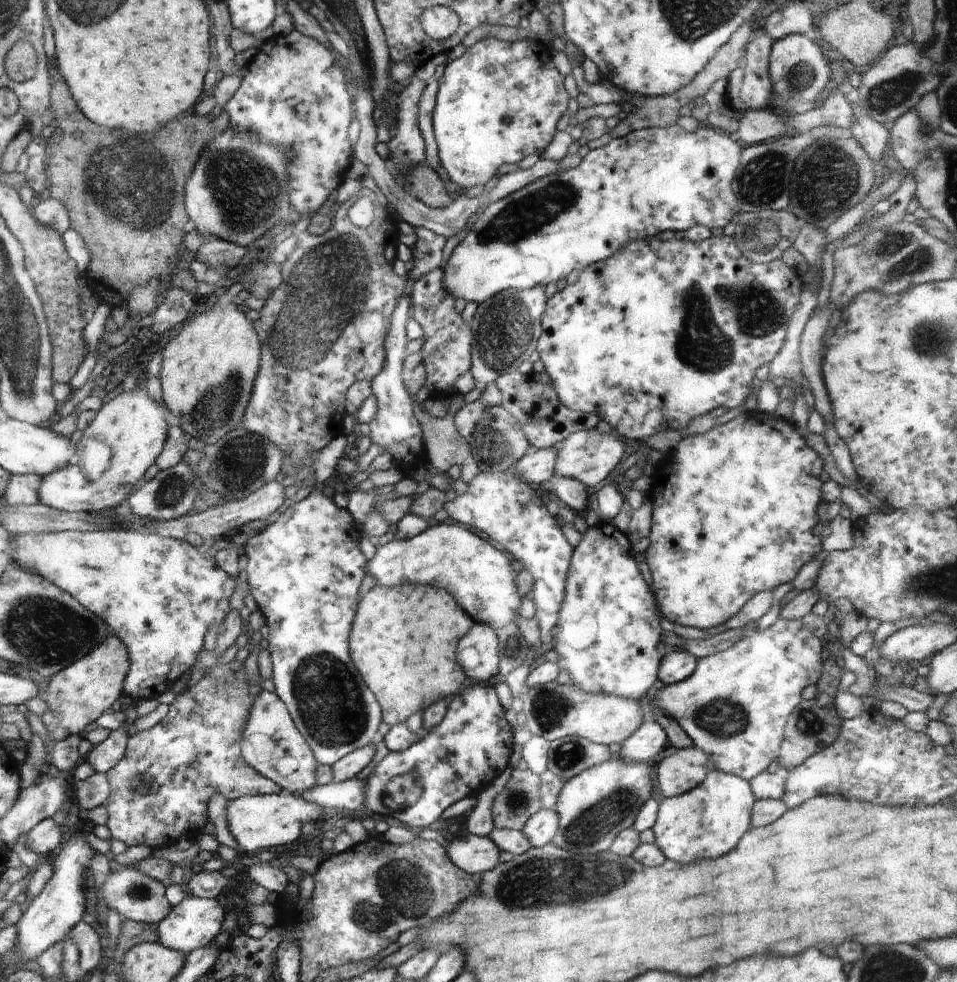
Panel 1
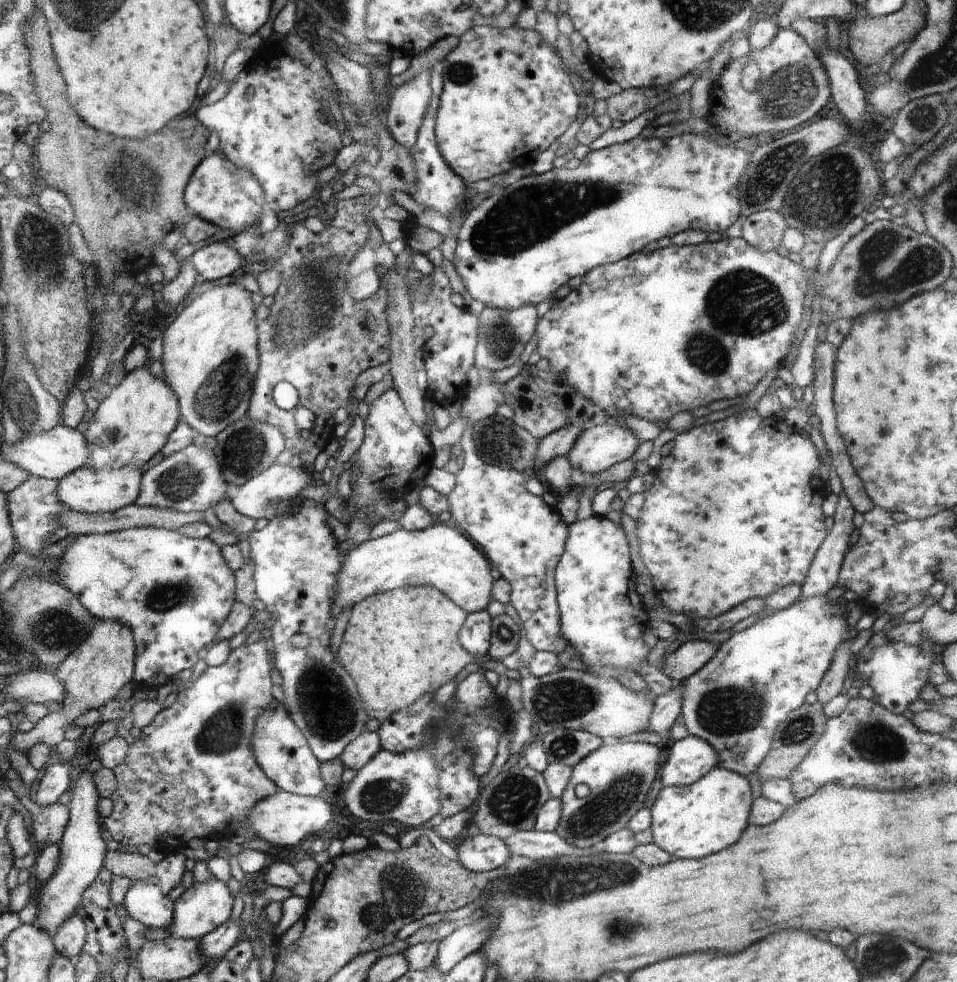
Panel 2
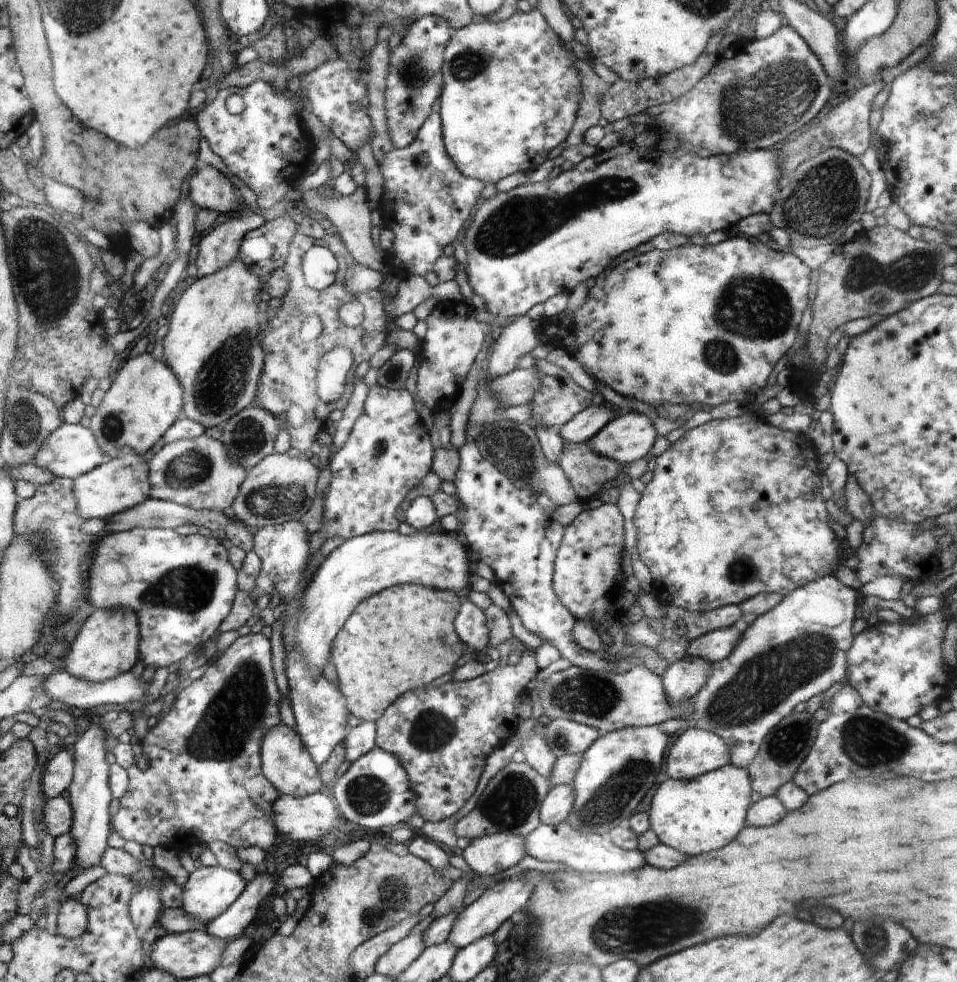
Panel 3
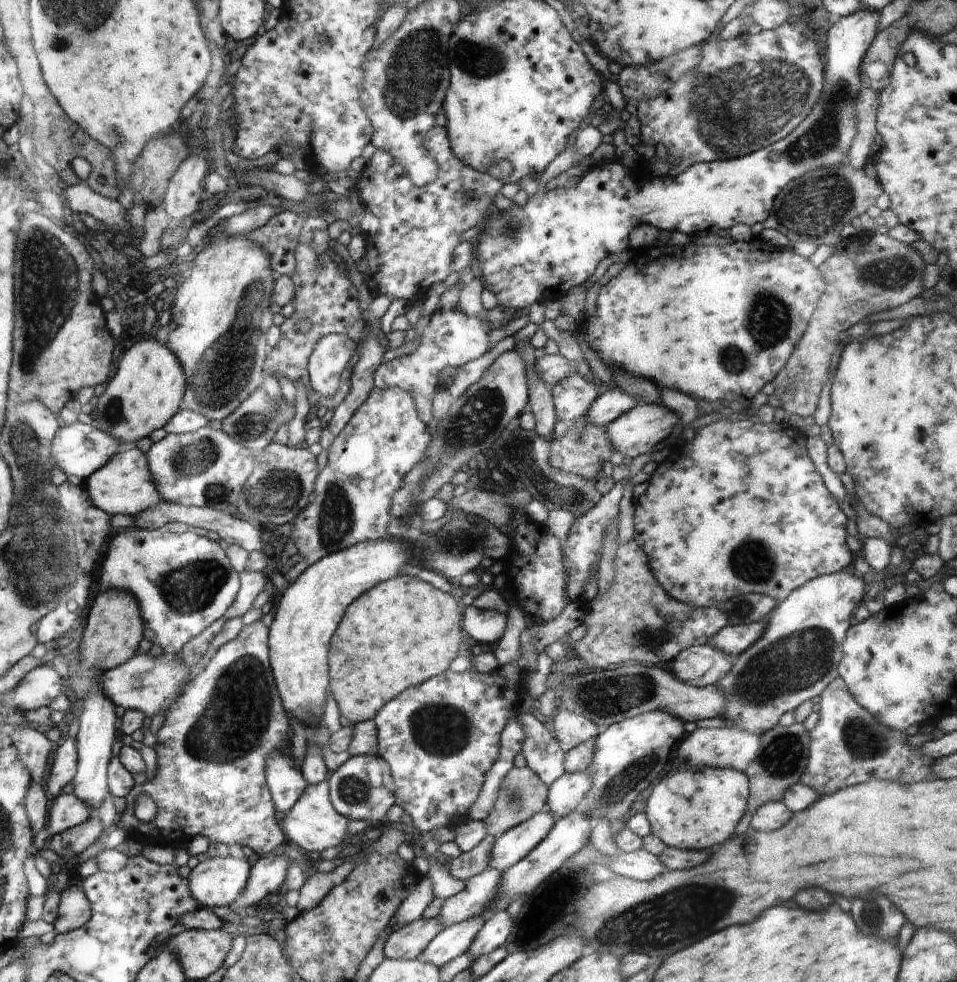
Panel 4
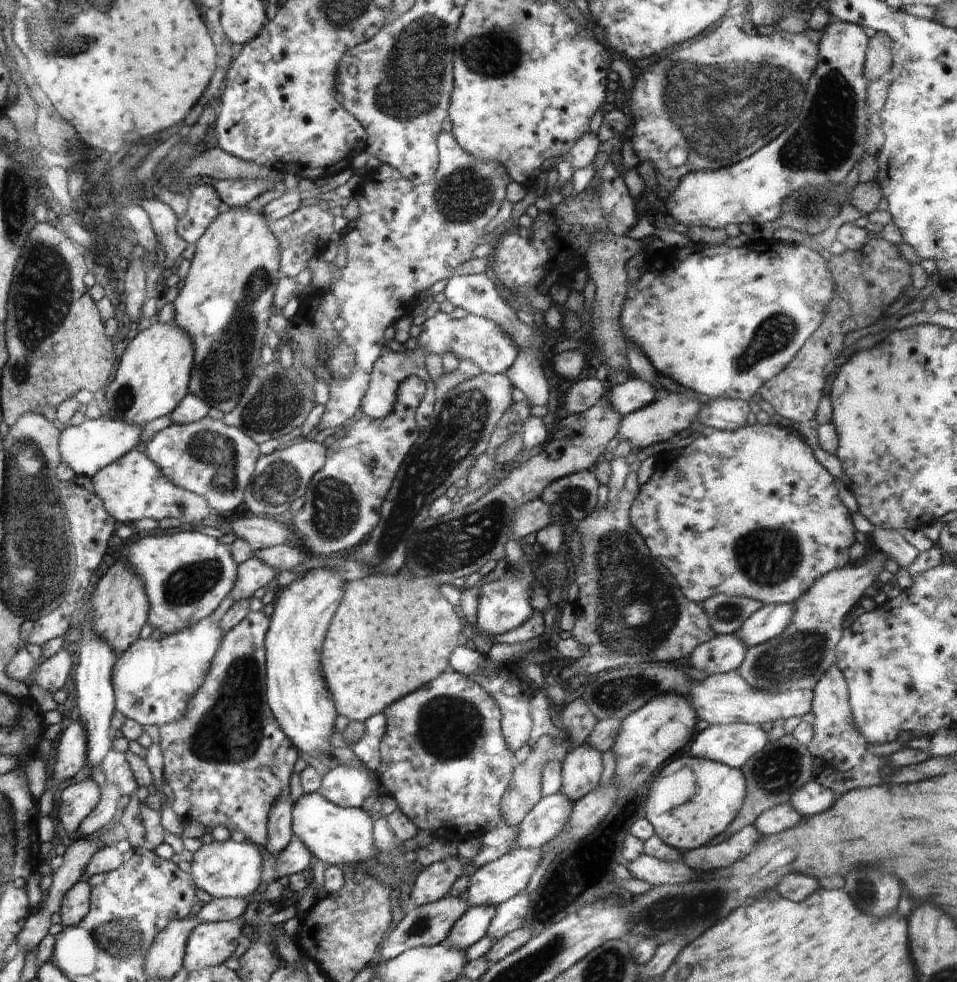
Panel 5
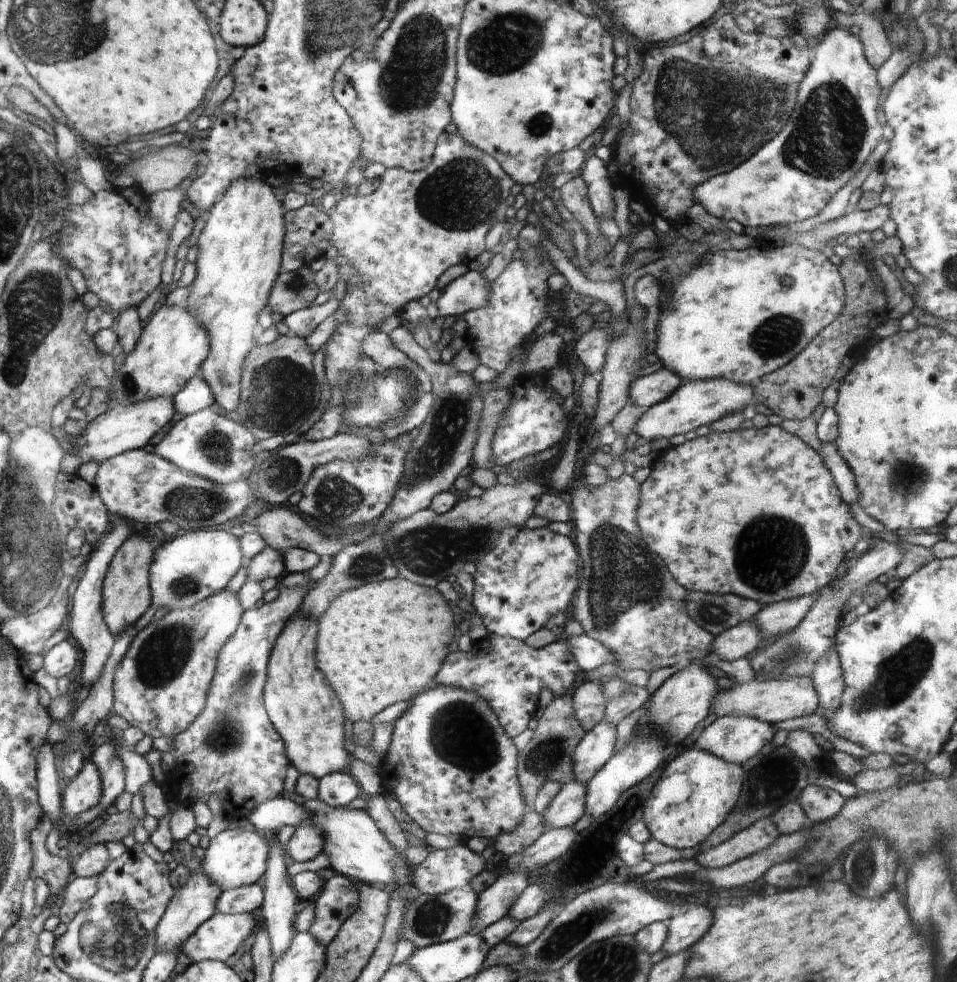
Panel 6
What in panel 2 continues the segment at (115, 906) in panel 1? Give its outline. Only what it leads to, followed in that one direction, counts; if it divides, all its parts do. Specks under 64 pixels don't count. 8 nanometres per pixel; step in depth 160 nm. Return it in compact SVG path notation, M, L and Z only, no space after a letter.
M136 881L128 890L123 905L129 916L148 927L165 928L175 918L174 903L156 884Z

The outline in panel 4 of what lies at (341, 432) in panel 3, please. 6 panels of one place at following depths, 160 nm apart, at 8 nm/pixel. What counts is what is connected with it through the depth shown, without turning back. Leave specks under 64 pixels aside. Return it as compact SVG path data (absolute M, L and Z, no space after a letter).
M370 323L365 333L365 340L361 343L361 356L357 362L354 362L350 391L345 400L334 409L334 416L327 426L334 436L343 431L346 423L373 391L373 376L384 351L384 347L376 340Z

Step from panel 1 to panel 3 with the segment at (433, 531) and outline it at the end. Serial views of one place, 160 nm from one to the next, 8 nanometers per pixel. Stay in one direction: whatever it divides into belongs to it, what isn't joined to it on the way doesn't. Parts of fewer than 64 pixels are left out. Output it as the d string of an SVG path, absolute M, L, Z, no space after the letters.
M376 531L346 539L314 572L307 592L305 614L295 629L295 636L291 637L291 647L299 650L313 671L322 673L324 665L331 658L334 638L360 602L378 594L380 590L403 584L422 585L439 591L450 591L460 596L467 595L471 590L471 578L474 575L474 564L470 558L470 550L460 535L445 531L415 531L410 535L402 535L399 531Z

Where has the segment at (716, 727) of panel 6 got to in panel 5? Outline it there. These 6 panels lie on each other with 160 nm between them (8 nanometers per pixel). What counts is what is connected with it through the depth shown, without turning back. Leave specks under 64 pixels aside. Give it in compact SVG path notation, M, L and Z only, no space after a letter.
M734 723L714 724L696 733L690 755L742 769L769 742L769 734L759 725Z

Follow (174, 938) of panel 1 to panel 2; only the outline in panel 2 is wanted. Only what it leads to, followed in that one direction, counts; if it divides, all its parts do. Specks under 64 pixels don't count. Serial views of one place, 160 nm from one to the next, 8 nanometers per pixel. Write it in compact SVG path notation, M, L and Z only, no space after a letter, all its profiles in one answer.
M215 877L208 882L195 882L188 890L175 901L175 918L170 926L165 927L171 938L194 938L200 941L212 930L225 924L231 917L234 895L228 888L228 884Z

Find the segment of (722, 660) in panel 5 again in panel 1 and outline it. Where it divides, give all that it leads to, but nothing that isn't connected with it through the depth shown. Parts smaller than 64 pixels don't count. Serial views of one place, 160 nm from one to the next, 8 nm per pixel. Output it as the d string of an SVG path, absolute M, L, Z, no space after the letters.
M644 720L642 724L621 742L617 754L625 763L653 763L653 758L667 746L664 729L654 720Z

